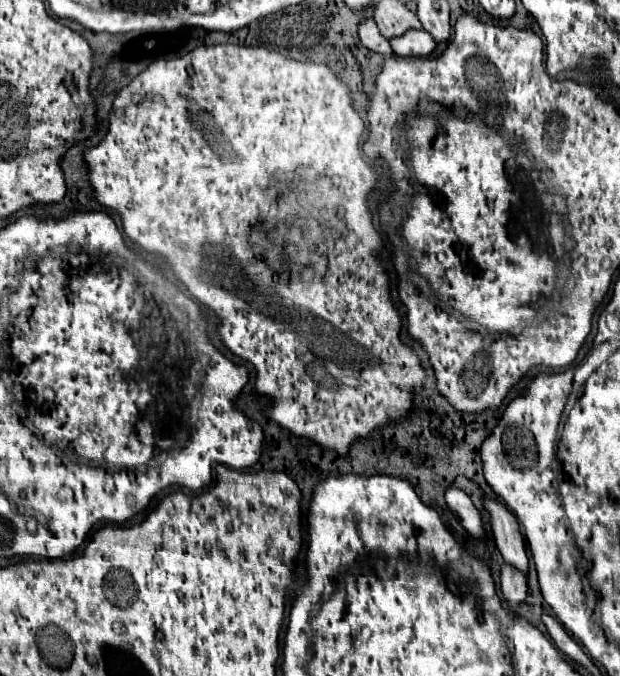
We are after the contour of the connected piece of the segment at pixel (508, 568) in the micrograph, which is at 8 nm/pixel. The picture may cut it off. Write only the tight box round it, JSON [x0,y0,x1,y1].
[500,563,528,611]

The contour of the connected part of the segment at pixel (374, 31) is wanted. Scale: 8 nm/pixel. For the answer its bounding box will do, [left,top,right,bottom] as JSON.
[358,19,392,55]

